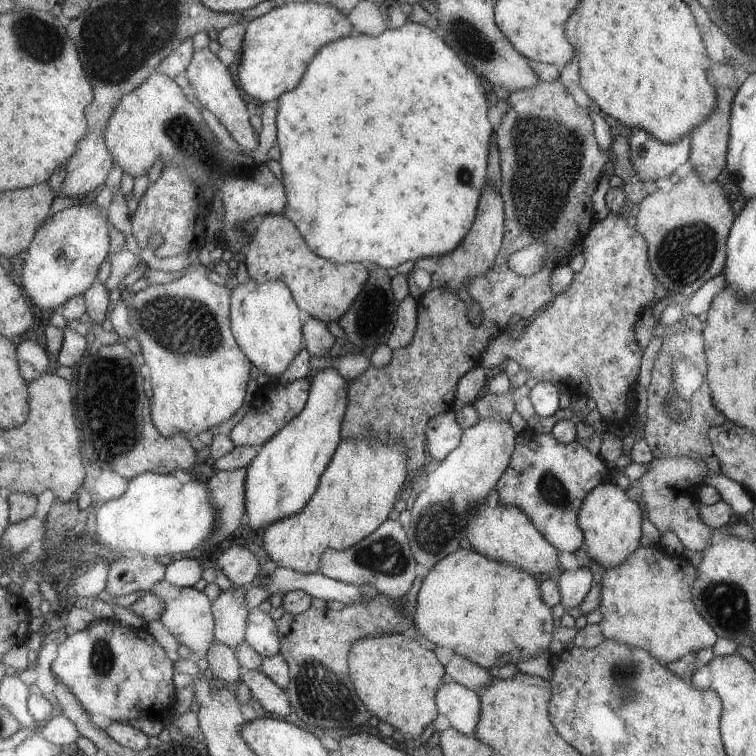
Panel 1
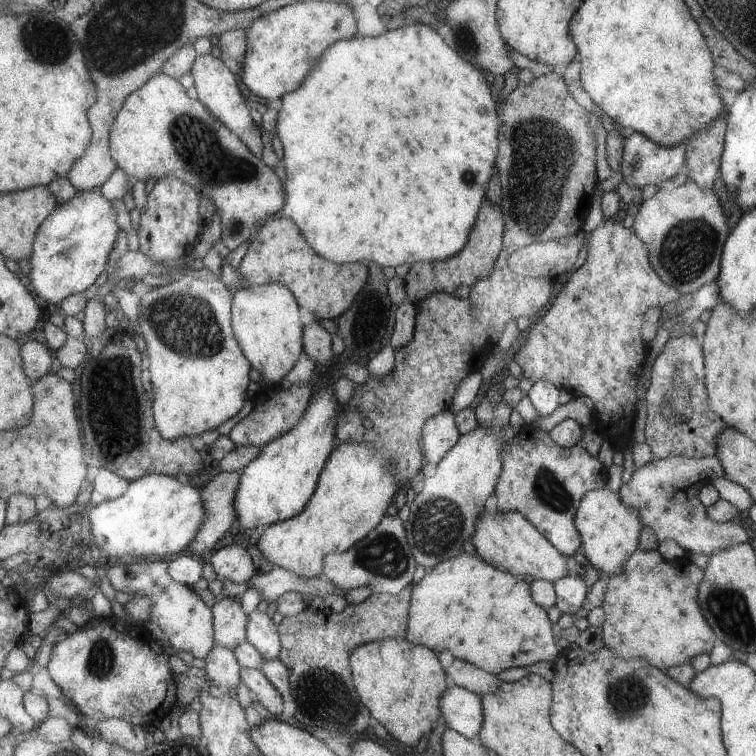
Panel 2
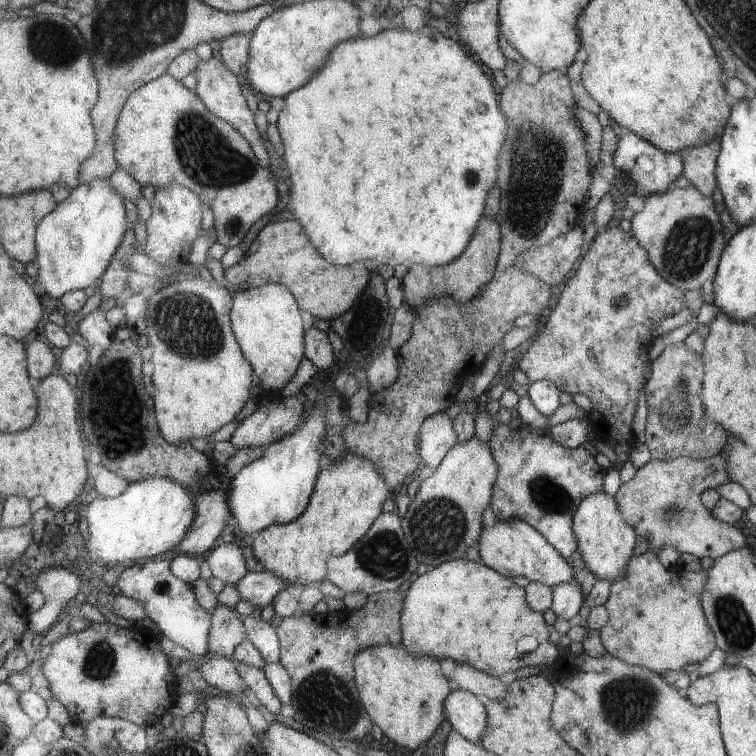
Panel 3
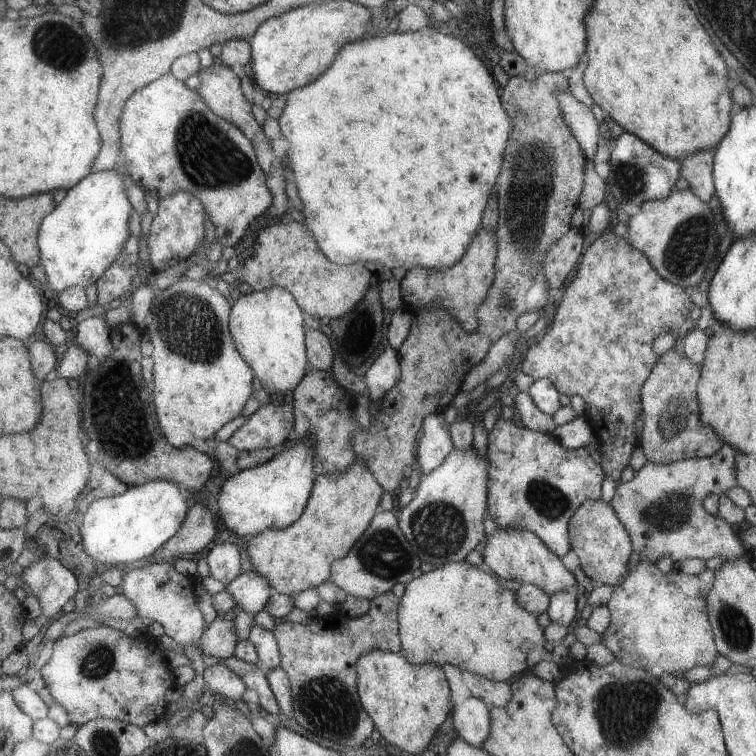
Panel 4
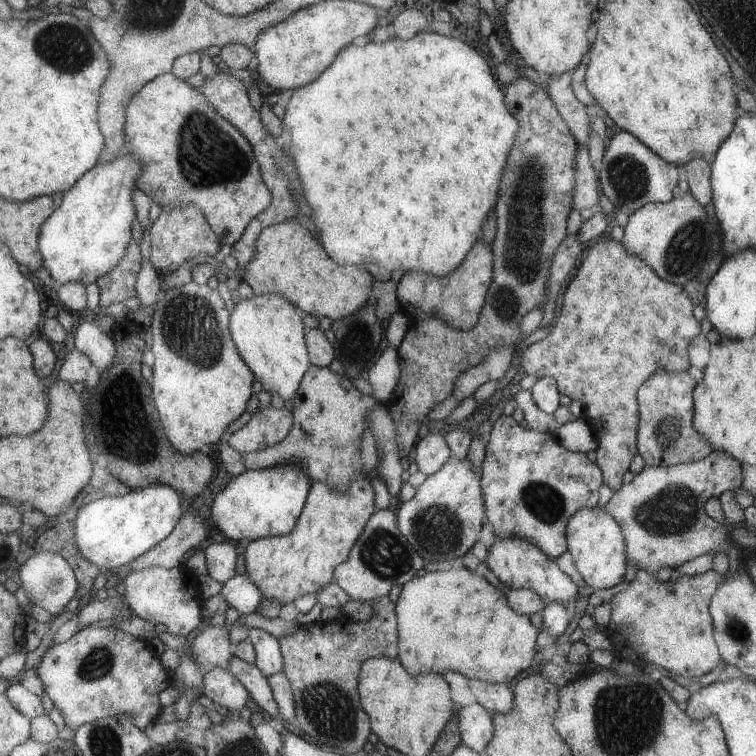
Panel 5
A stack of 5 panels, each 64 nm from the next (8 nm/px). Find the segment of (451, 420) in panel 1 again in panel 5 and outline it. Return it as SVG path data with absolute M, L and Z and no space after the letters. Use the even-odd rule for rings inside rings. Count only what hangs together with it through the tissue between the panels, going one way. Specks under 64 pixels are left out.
M429 430L415 445L415 464L423 476L435 474L451 455L443 434L442 431Z

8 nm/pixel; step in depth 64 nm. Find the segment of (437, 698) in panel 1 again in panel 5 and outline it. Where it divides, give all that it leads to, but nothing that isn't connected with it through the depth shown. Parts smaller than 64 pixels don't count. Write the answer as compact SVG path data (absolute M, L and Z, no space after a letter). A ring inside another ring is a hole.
M477 703L459 710L457 730L463 746L477 754L483 752L485 745L493 738L492 715Z

